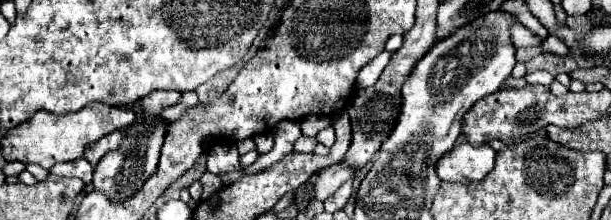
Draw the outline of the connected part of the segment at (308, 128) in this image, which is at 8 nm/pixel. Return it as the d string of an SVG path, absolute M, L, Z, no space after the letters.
M307 116L303 122L301 122L301 128L303 128L303 134L305 136L315 136L321 128L325 128L329 124L329 116Z

